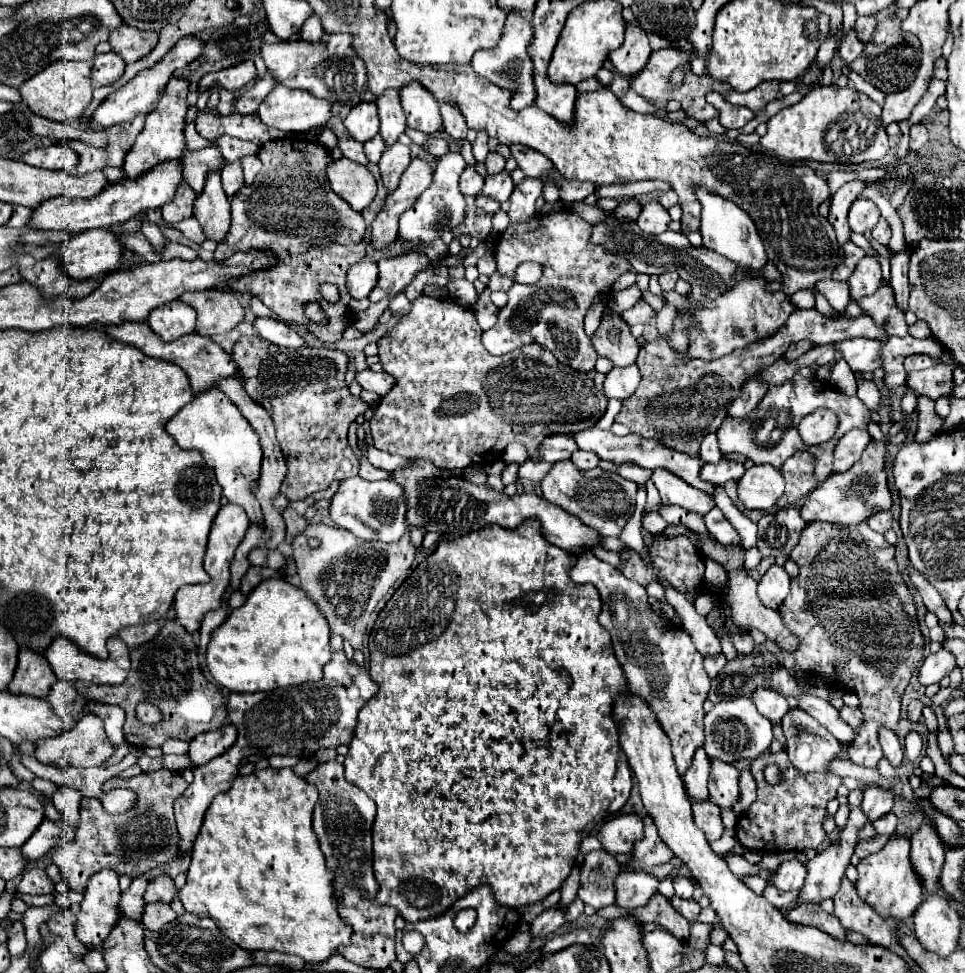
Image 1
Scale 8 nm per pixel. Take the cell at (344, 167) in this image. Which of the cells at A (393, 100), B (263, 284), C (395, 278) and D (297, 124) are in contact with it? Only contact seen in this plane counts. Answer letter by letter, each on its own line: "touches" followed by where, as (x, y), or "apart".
A: apart
B: touches (335, 192)
C: apart
D: apart

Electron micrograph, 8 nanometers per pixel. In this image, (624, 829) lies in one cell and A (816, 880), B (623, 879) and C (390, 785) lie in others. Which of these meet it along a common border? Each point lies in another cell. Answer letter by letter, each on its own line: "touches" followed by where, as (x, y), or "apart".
A: apart
B: apart
C: touches (612, 816)

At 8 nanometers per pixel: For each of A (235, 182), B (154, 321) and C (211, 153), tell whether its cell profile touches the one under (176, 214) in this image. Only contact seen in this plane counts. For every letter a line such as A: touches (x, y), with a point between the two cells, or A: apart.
A: apart
B: apart
C: touches (190, 186)

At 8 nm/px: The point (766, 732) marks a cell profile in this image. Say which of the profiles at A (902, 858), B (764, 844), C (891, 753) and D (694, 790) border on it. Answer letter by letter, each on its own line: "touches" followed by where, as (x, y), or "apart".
A: apart
B: touches (760, 755)
C: apart
D: touches (706, 753)

